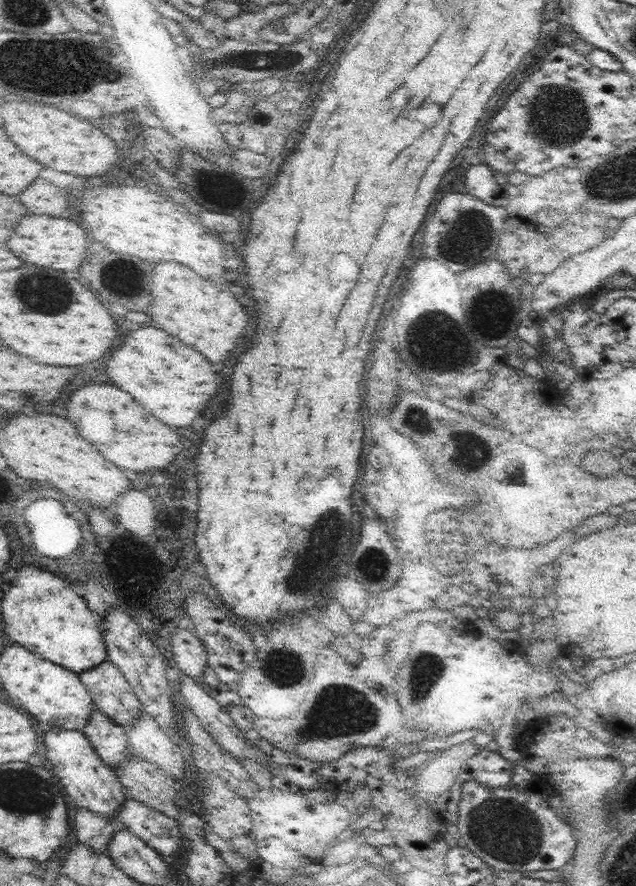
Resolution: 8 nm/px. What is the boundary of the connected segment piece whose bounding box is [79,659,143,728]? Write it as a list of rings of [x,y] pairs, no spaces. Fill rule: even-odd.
[[[106,659],[88,672],[82,671],[79,679],[88,689],[95,708],[110,716],[117,725],[131,728],[143,706],[132,685],[112,661]]]

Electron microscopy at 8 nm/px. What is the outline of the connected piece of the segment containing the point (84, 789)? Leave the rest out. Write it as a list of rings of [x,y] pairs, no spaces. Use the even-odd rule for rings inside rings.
[[[50,728],[46,732],[46,754],[48,754],[49,768],[58,778],[62,785],[63,791],[68,796],[67,800],[73,809],[88,809],[91,812],[98,812],[103,816],[118,823],[118,827],[122,827],[120,822],[120,809],[124,806],[127,796],[124,794],[124,787],[118,778],[117,773],[111,766],[108,766],[96,753],[96,749],[92,746],[90,739],[86,737],[82,730],[70,730],[64,728]]]

